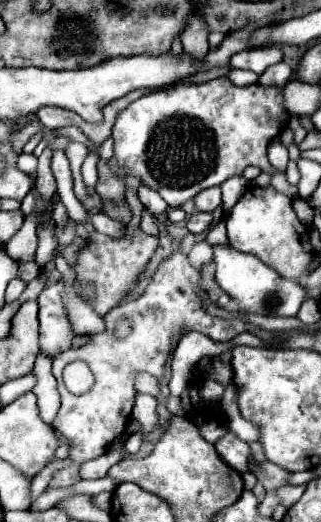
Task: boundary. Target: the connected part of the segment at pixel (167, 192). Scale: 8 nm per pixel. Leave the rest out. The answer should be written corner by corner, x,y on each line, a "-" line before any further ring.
217,78
201,84
177,84
141,96
117,116
117,122
113,126
113,140
115,140
113,158
117,160
119,168
123,168
129,176
139,178
141,184
151,186
151,190
157,190
161,198
173,208
185,204
201,190
219,186
227,178
241,174
243,168
249,164
261,168
261,172
271,174
271,184
277,192
295,198
297,188
293,188
285,180
285,174
275,170
267,160
267,146
273,140
273,136
279,136
283,132
287,118
289,114
283,106
281,88
275,86
265,88
261,84
251,84
239,88
231,84
229,78

